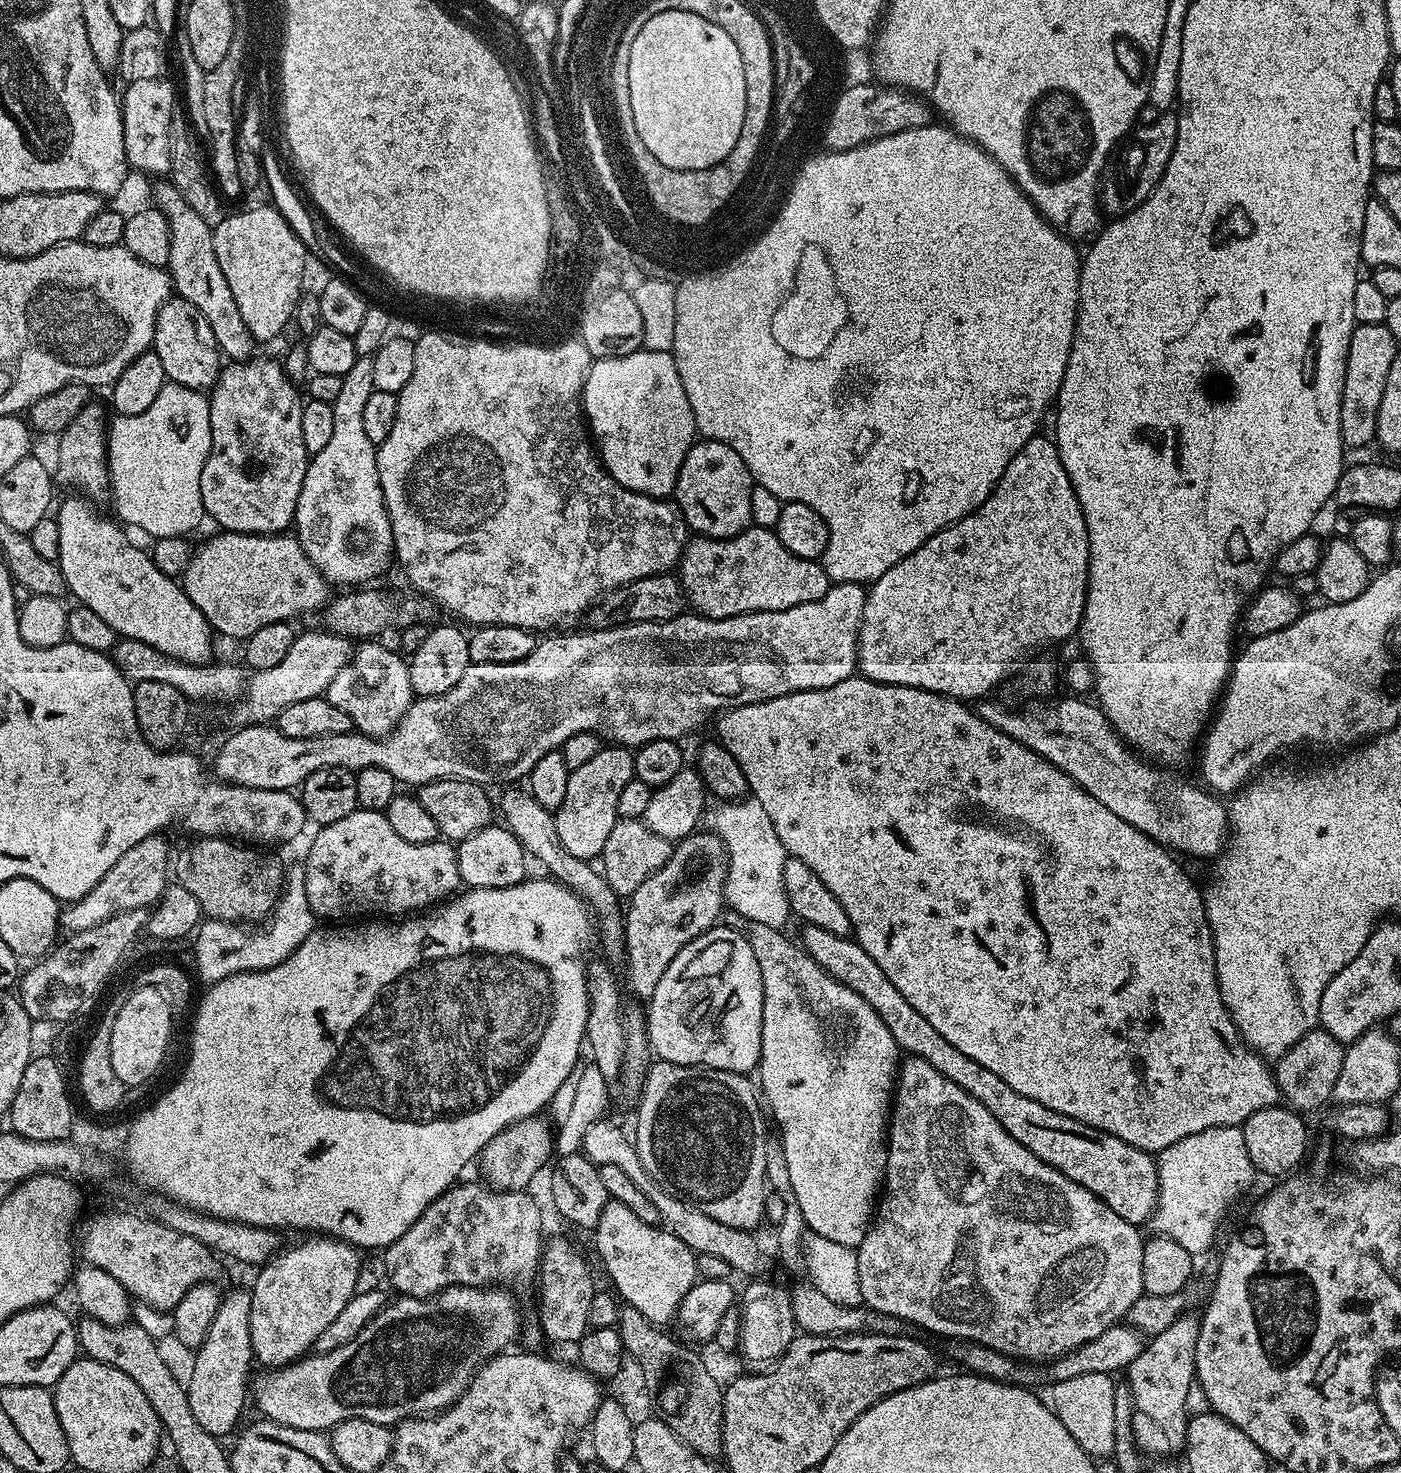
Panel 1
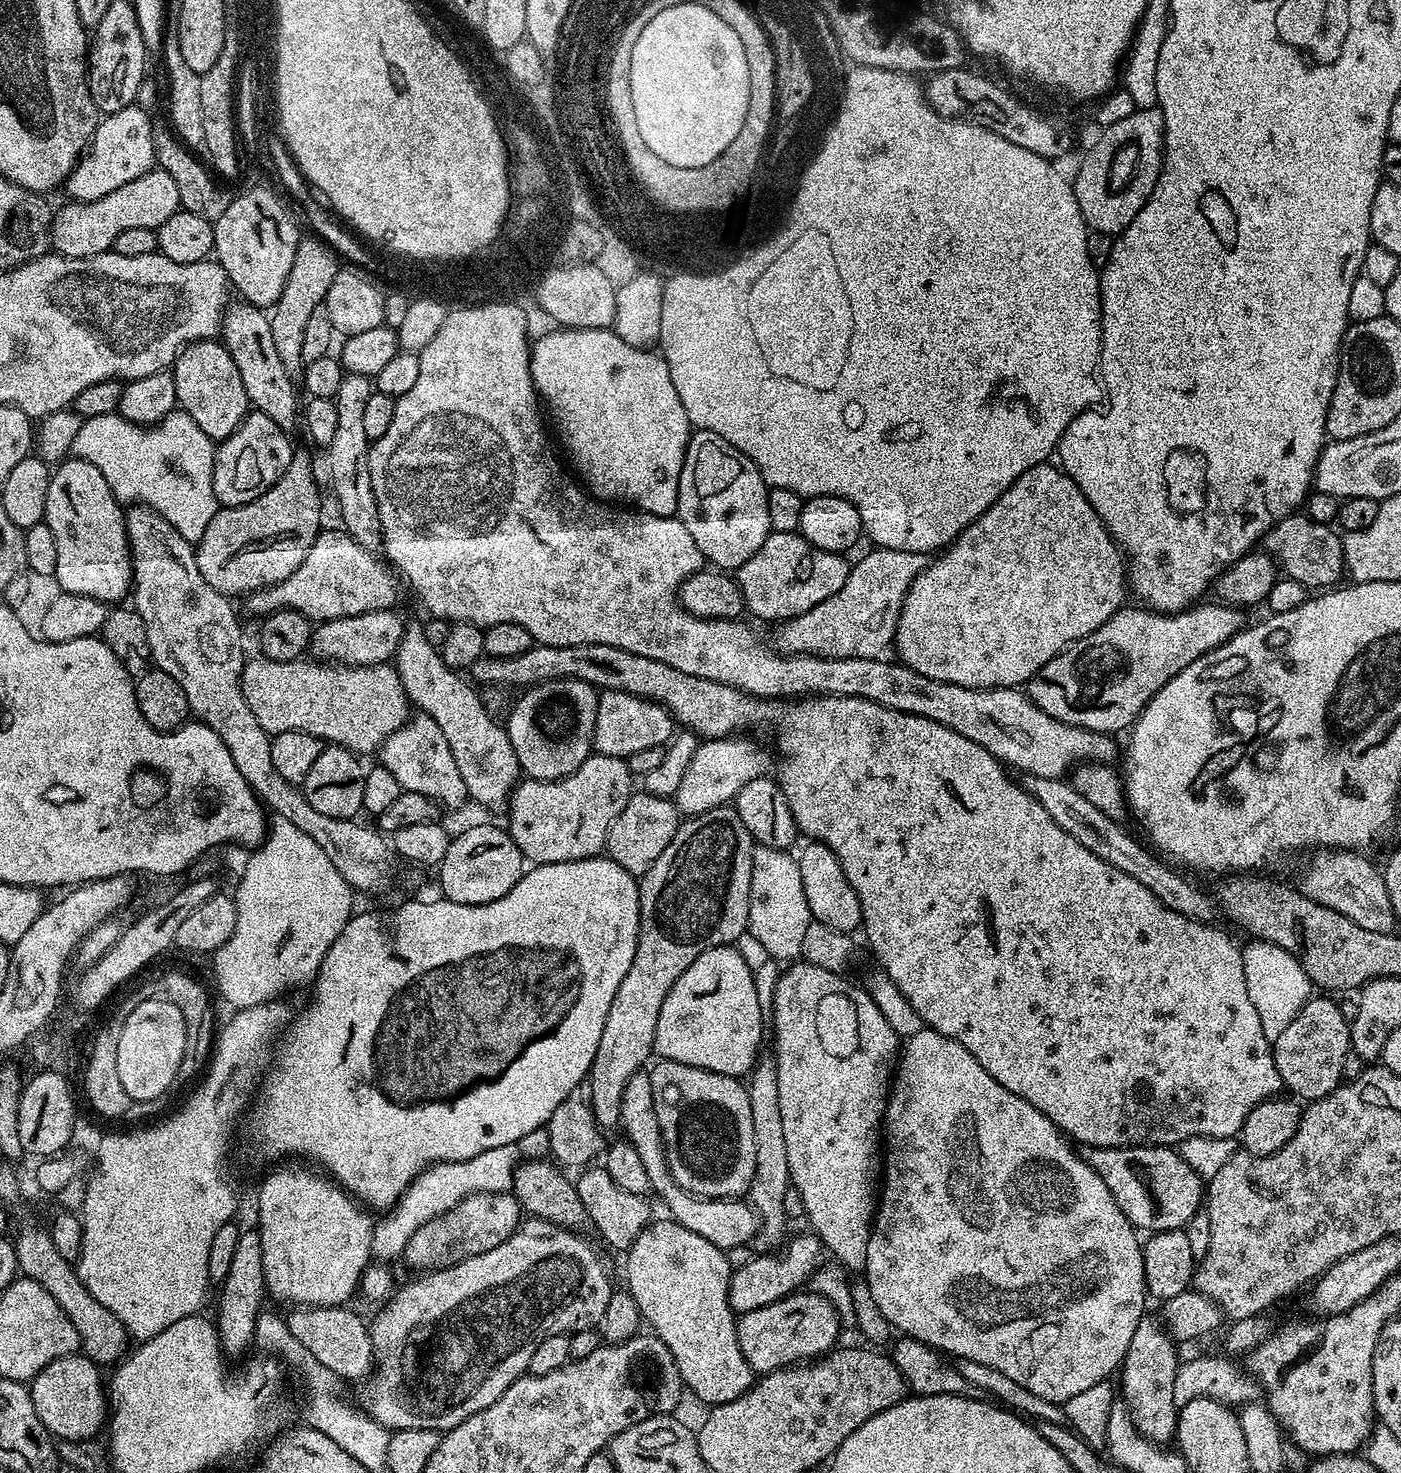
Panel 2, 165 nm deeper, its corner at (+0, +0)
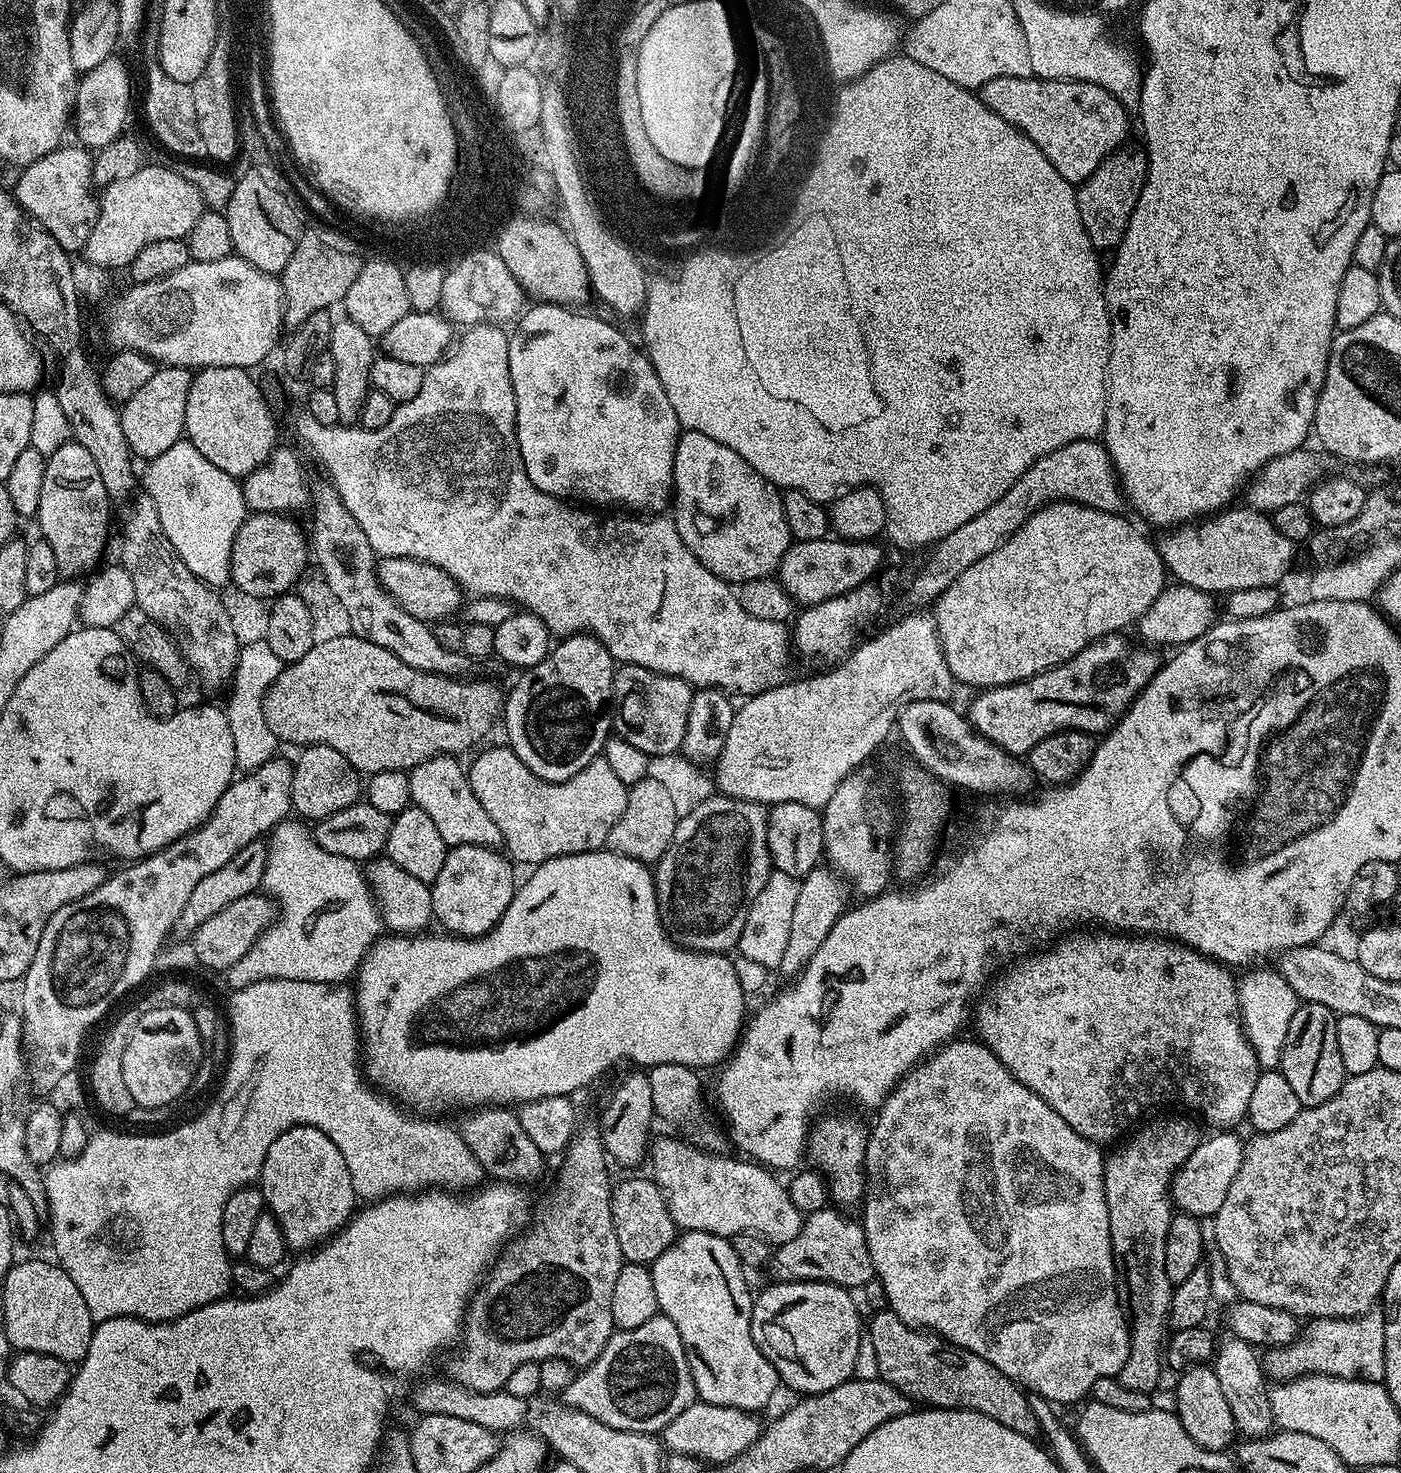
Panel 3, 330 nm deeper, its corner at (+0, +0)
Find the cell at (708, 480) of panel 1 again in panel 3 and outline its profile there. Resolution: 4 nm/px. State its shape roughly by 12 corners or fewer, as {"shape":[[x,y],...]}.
{"shape":[[681,431],[674,523],[739,586],[794,543],[784,497],[746,458]]}

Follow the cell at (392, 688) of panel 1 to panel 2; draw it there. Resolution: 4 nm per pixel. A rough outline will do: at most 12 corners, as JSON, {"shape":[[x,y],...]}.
{"shape":[[413,715],[380,743],[379,767],[441,809],[469,799],[450,742]]}

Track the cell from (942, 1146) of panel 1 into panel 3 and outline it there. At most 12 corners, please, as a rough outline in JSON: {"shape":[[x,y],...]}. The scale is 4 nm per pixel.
{"shape":[[979,1039],[875,1113],[887,1307],[1053,1405],[1119,1377],[1105,1153]]}

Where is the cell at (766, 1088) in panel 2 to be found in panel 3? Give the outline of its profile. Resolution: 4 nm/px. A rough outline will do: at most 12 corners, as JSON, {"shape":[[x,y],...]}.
{"shape":[[827,866],[802,877],[779,975],[799,976],[850,892]]}

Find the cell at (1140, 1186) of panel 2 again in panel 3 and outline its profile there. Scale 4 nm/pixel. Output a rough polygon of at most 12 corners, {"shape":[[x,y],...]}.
{"shape":[[1232,1130],[1201,1139],[1177,1168],[1170,1199],[1215,1217],[1238,1174],[1245,1141]]}

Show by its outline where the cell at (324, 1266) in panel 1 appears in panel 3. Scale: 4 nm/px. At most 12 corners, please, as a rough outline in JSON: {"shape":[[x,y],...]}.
{"shape":[[317,1128],[266,1150],[258,1187],[296,1254],[335,1236],[358,1197]]}

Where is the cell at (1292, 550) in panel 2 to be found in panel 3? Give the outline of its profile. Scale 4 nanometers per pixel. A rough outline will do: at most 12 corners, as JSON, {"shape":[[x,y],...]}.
{"shape":[[1247,506],[1165,531],[1167,575],[1227,594],[1279,585],[1297,541]]}

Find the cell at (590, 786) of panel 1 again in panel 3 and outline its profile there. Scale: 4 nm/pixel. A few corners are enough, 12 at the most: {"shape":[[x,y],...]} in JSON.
{"shape":[[511,748],[466,771],[517,865],[601,851],[629,785],[603,758],[535,776]]}

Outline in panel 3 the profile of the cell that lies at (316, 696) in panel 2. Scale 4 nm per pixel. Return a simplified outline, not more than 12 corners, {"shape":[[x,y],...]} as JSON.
{"shape":[[357,636],[316,643],[264,696],[277,741],[361,774],[474,747],[492,680]]}

